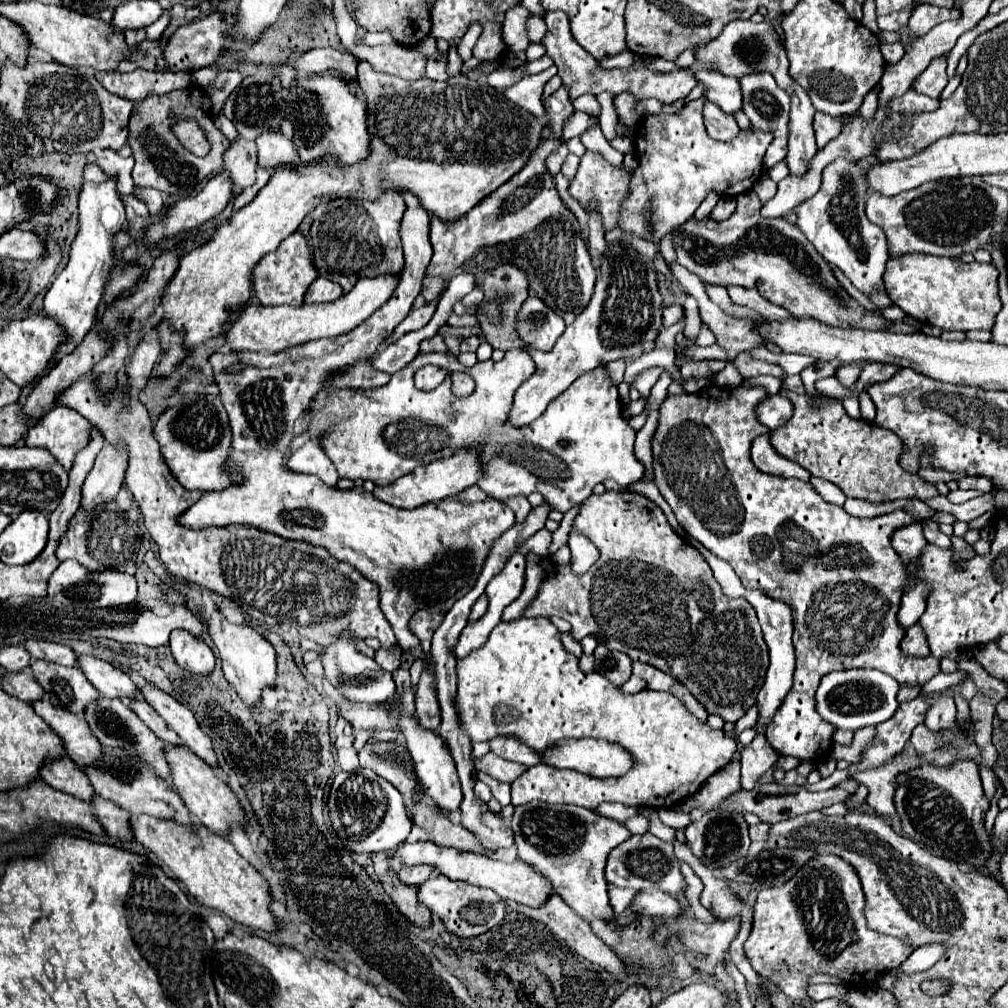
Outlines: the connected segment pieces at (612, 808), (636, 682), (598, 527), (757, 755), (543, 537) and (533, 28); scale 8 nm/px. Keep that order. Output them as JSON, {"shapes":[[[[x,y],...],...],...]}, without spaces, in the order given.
{"shapes":[[[[602,804],[602,806],[596,808],[596,812],[602,814],[602,816],[608,816],[608,818],[618,820],[618,822],[624,824],[628,818],[640,814],[640,808],[634,808],[634,806],[628,808],[628,806],[622,806],[622,804]]],[[[632,676],[632,678],[622,686],[622,690],[628,692],[628,694],[636,694],[636,692],[646,690],[646,682],[644,682],[642,678],[638,678],[638,676]]],[[[604,492],[600,496],[592,494],[582,504],[582,510],[580,510],[580,514],[574,520],[574,528],[578,532],[582,532],[584,536],[588,536],[598,546],[600,560],[586,574],[582,574],[582,576],[574,574],[570,570],[570,564],[564,564],[564,566],[556,566],[554,564],[554,568],[542,580],[542,586],[538,588],[536,598],[524,610],[524,616],[560,616],[560,618],[564,618],[566,622],[572,624],[572,634],[574,634],[576,640],[582,640],[584,636],[594,636],[600,644],[604,644],[610,650],[618,650],[618,652],[628,654],[632,660],[640,660],[640,662],[652,664],[652,666],[656,666],[656,668],[672,674],[678,682],[682,682],[692,692],[692,696],[698,698],[698,702],[706,708],[708,714],[716,714],[716,716],[720,716],[726,722],[740,720],[744,716],[744,712],[754,704],[754,698],[756,698],[758,690],[762,688],[762,682],[764,682],[766,670],[768,670],[768,650],[766,650],[766,642],[762,638],[762,630],[760,630],[756,612],[750,606],[750,602],[746,602],[742,598],[726,598],[722,594],[720,584],[714,580],[712,570],[710,570],[708,562],[704,560],[704,556],[694,546],[690,546],[686,540],[682,540],[672,530],[672,526],[668,524],[664,512],[654,502],[650,502],[648,498],[644,498],[640,494],[634,494],[634,492]]],[[[758,734],[750,746],[742,750],[742,786],[752,788],[756,786],[758,776],[762,776],[766,770],[774,768],[778,762],[778,754],[768,744],[764,734]]],[[[542,528],[542,530],[538,530],[532,538],[528,538],[526,542],[522,542],[516,552],[520,552],[520,554],[534,552],[534,554],[538,554],[538,556],[548,556],[550,540],[552,540],[552,532],[546,530],[546,528]]],[[[532,14],[532,16],[528,18],[528,36],[532,38],[532,42],[534,42],[534,44],[542,44],[542,38],[544,38],[546,32],[546,24],[544,24],[536,14]]]]}

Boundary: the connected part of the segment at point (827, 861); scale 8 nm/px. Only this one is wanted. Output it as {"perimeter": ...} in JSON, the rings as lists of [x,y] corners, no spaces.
{"perimeter":[[[826,854],[806,862],[802,870],[798,870],[798,874],[794,874],[794,878],[782,888],[768,888],[758,894],[758,902],[754,906],[754,926],[744,950],[758,974],[768,978],[786,996],[804,1002],[808,1002],[808,976],[816,972],[844,978],[852,986],[864,986],[872,984],[878,974],[898,968],[908,958],[908,954],[912,954],[912,948],[902,940],[868,930],[864,920],[864,892],[854,868],[842,858]]]}

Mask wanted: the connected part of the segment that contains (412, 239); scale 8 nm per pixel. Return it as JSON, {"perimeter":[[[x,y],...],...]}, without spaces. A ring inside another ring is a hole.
{"perimeter":[[[398,192],[404,198],[406,212],[400,226],[400,240],[404,248],[406,266],[400,274],[400,282],[392,294],[392,298],[378,308],[368,320],[364,320],[358,328],[354,328],[348,334],[342,334],[338,338],[324,338],[314,340],[302,346],[296,346],[286,352],[278,354],[258,354],[258,352],[242,352],[242,354],[222,354],[216,352],[210,356],[210,364],[216,374],[216,382],[220,386],[222,402],[228,410],[230,428],[232,428],[232,448],[230,450],[230,462],[232,466],[246,476],[246,482],[240,486],[230,486],[222,492],[206,492],[192,508],[188,508],[180,516],[180,524],[188,528],[208,528],[208,526],[230,526],[230,524],[246,524],[260,528],[264,532],[278,534],[282,538],[302,538],[316,546],[324,546],[334,558],[350,562],[354,568],[358,568],[368,580],[376,582],[380,586],[380,606],[386,616],[386,620],[392,624],[392,630],[398,638],[398,644],[408,650],[414,658],[424,660],[428,666],[420,676],[420,682],[416,686],[416,716],[418,722],[426,728],[438,728],[440,724],[440,706],[434,690],[434,672],[430,666],[430,656],[422,654],[418,638],[408,628],[408,622],[416,610],[426,612],[448,612],[450,606],[462,598],[466,592],[472,590],[482,564],[490,552],[490,546],[496,538],[502,536],[512,524],[514,524],[514,512],[504,506],[498,500],[486,500],[476,504],[462,504],[458,500],[438,500],[424,506],[418,506],[414,510],[394,508],[382,500],[376,500],[372,492],[356,492],[346,490],[338,492],[332,486],[326,486],[318,476],[310,474],[298,474],[294,470],[288,470],[284,454],[290,448],[294,440],[294,422],[304,416],[308,410],[312,410],[312,404],[316,396],[324,390],[324,384],[338,372],[350,368],[352,364],[360,360],[370,360],[378,346],[386,342],[386,338],[394,332],[394,328],[408,316],[412,302],[420,294],[422,278],[426,274],[426,266],[432,258],[432,244],[428,238],[430,232],[430,216],[426,210],[422,210],[422,202],[414,198],[414,194]],[[234,362],[244,364],[242,370],[228,370]]]}

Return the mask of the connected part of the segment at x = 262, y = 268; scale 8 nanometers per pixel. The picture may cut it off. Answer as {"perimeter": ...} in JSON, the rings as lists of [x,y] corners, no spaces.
{"perimeter":[[[296,230],[294,234],[290,234],[290,238],[286,238],[278,246],[278,250],[266,254],[262,258],[262,262],[258,262],[258,266],[252,270],[252,290],[254,290],[254,294],[256,294],[256,298],[260,300],[262,306],[270,306],[270,304],[274,304],[274,306],[276,304],[300,306],[308,286],[316,278],[318,278],[318,272],[314,268],[308,242],[302,236],[302,232]]]}

